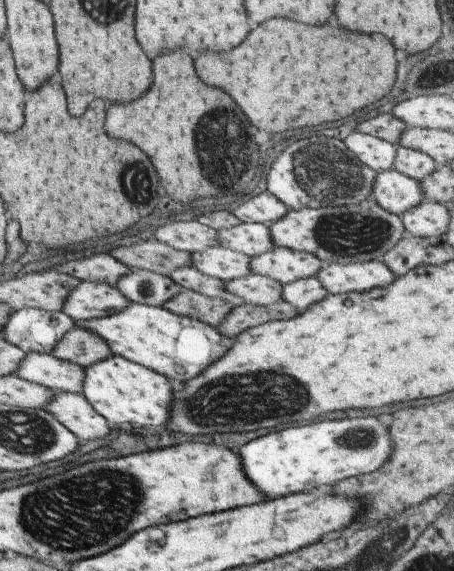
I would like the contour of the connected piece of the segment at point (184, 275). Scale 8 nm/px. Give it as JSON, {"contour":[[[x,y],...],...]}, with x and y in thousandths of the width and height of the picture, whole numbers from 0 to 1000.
{"contour":[[[427,468],[394,469],[379,475],[372,485],[403,506],[414,506],[463,522],[487,522],[502,527],[511,536],[546,532],[533,520],[513,517],[496,499],[496,492],[449,480]]]}

